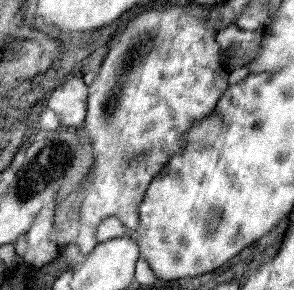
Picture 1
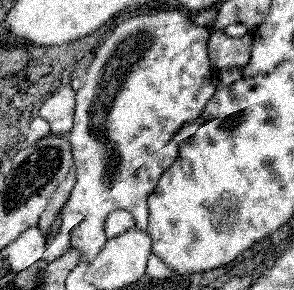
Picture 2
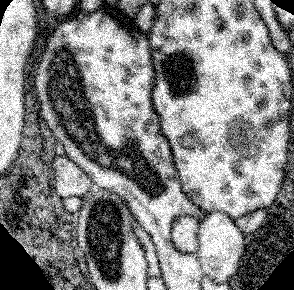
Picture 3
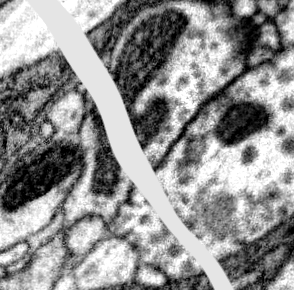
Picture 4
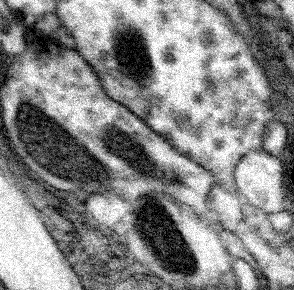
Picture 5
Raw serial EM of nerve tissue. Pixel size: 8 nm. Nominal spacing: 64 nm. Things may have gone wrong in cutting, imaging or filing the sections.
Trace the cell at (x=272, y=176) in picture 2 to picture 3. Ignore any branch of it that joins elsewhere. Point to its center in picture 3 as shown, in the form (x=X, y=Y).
(x=223, y=91)

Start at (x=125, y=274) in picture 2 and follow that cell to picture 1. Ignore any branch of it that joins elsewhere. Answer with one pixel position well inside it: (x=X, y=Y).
(x=109, y=270)

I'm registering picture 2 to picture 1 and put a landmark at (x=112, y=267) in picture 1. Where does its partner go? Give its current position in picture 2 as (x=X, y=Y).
(x=124, y=260)

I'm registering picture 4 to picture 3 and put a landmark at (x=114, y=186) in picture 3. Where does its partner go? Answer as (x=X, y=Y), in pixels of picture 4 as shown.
(x=82, y=152)

